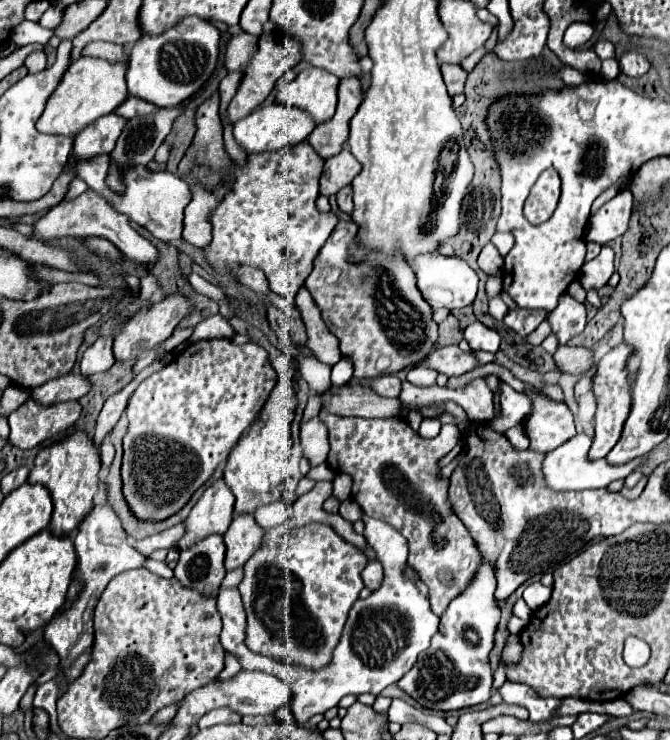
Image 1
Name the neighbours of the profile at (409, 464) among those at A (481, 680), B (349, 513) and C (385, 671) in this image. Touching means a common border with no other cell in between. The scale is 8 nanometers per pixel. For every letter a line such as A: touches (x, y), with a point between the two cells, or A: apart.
A: touches (464, 588)
B: touches (358, 504)
C: touches (394, 529)

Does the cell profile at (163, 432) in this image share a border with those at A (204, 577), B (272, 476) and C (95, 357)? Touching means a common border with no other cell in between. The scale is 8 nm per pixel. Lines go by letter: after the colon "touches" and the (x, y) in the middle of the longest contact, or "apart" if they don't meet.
A: apart
B: touches (238, 439)
C: apart

